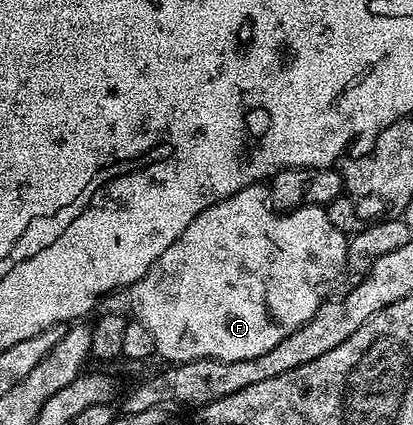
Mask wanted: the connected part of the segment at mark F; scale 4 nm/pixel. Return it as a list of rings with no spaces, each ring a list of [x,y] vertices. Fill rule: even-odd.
[[[265,184],[248,186],[239,192],[235,192],[231,197],[225,198],[219,204],[199,212],[187,228],[183,228],[181,235],[151,264],[151,268],[141,279],[128,287],[129,306],[133,309],[132,317],[139,324],[145,325],[151,331],[151,337],[155,340],[155,348],[160,357],[166,358],[166,363],[180,364],[183,362],[194,362],[200,358],[214,358],[224,362],[234,362],[235,360],[251,360],[255,356],[263,356],[263,352],[271,352],[271,348],[278,346],[291,332],[295,332],[303,324],[307,324],[317,314],[317,309],[321,307],[322,302],[326,301],[330,293],[329,285],[336,280],[340,274],[346,273],[345,261],[347,260],[347,248],[349,247],[349,238],[347,234],[335,228],[328,219],[328,212],[323,206],[300,206],[294,210],[278,212],[273,209],[269,196],[269,187]]]

